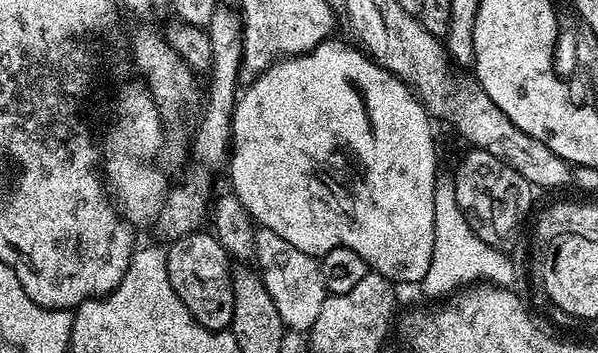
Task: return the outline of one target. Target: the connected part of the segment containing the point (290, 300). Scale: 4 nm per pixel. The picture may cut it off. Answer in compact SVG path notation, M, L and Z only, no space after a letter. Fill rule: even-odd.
M259 236L255 246L256 269L267 292L271 292L271 300L275 300L275 308L279 308L283 324L290 331L308 332L315 320L319 320L319 312L327 297L320 261L314 255L295 248L295 244L287 244L287 240L276 236Z

